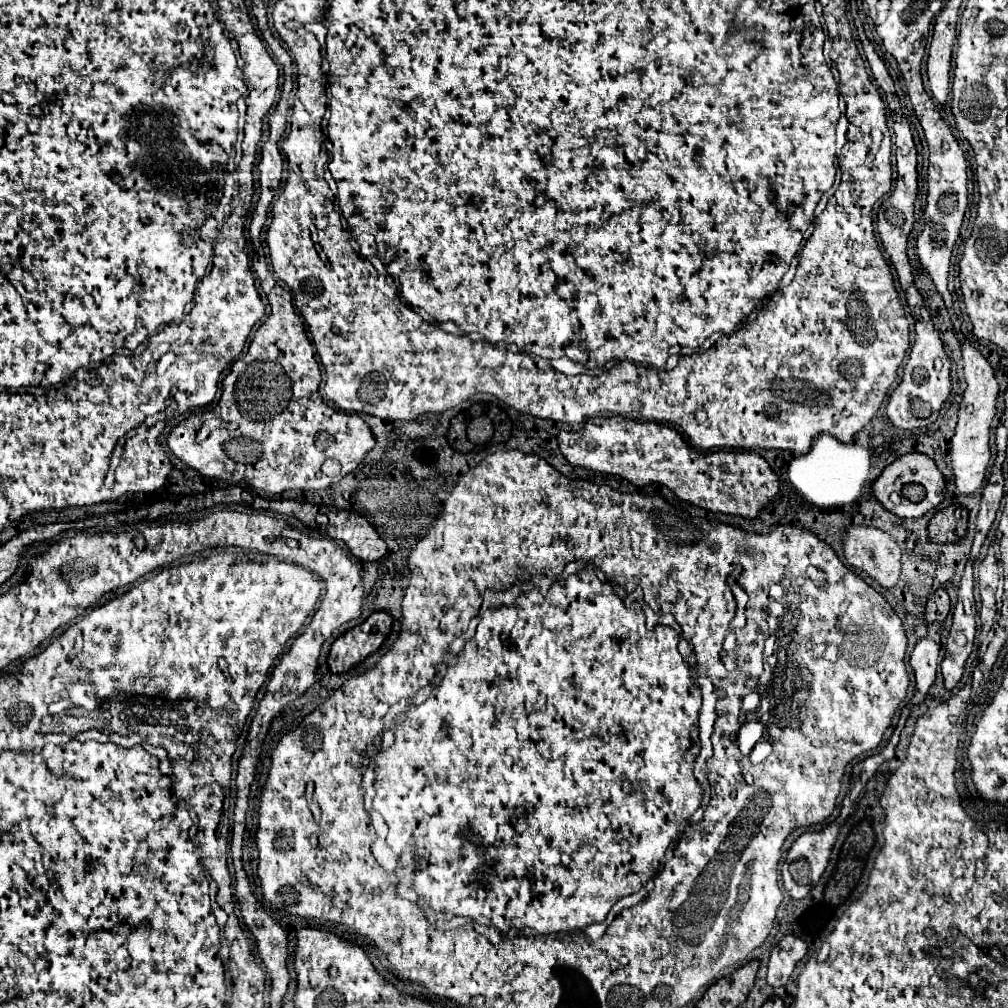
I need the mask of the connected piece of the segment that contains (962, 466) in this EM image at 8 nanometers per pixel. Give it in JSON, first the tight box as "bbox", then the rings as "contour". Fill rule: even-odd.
{"bbox":[950,347,1000,495],"contour":[[[962,347],[962,357],[964,357],[964,377],[966,377],[968,387],[962,397],[958,425],[956,425],[956,433],[952,437],[950,457],[952,457],[952,471],[954,471],[954,481],[956,481],[958,493],[972,495],[972,493],[978,493],[978,489],[982,487],[984,477],[986,477],[986,467],[990,461],[990,427],[992,427],[992,419],[996,415],[1000,387],[994,377],[994,369],[990,367],[990,363],[982,357],[982,353],[978,349]]]}

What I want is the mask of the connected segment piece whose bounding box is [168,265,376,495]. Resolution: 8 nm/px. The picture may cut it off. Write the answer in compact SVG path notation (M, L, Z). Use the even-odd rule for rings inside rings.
M254 265L254 271L260 277L260 285L270 301L272 311L266 323L256 331L248 347L248 353L232 365L232 371L224 379L224 391L216 405L218 415L216 411L190 415L186 421L172 429L168 437L168 447L180 461L196 469L200 475L234 483L242 489L258 489L272 495L278 495L288 489L328 489L362 463L366 453L376 445L376 439L360 415L334 411L324 403L324 399L318 393L320 367L314 359L314 349L304 333L304 323L296 313L292 293L276 283L276 279L268 271L268 265ZM216 417L224 419L224 423L228 423L230 429L212 429L208 437L198 441L198 433L204 427L204 423Z

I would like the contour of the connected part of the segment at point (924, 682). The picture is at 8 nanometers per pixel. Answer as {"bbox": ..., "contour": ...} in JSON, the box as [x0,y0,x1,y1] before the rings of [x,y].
{"bbox":[910,639,940,705],"contour":[[[920,639],[910,655],[910,665],[914,667],[914,677],[916,677],[916,689],[911,703],[917,705],[921,703],[932,687],[936,679],[936,669],[938,669],[938,651],[940,647],[932,639]]]}

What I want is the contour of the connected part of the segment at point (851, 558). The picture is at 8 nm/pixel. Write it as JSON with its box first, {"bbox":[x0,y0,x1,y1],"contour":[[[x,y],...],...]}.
{"bbox":[844,527,900,589],"contour":[[[852,527],[844,535],[844,553],[850,567],[864,571],[884,589],[892,589],[900,577],[900,547],[884,531]]]}

